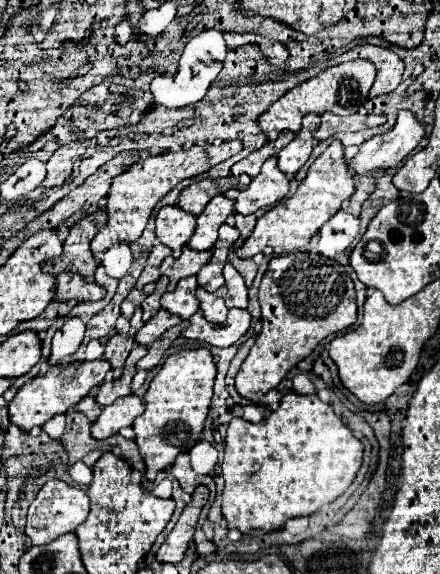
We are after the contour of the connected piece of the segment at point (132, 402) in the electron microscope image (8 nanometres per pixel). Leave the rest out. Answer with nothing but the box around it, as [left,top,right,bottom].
[92,395,144,439]

